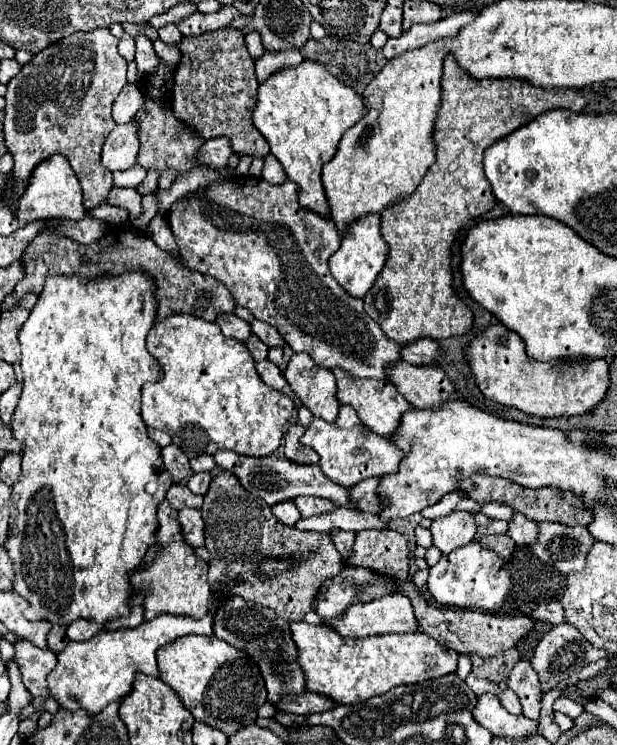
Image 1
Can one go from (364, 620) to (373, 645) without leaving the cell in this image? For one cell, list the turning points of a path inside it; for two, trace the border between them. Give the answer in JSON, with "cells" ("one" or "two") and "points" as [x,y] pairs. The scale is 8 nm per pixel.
{"cells":"two","points":[[321,623],[344,638],[356,640],[380,634],[419,631]]}

